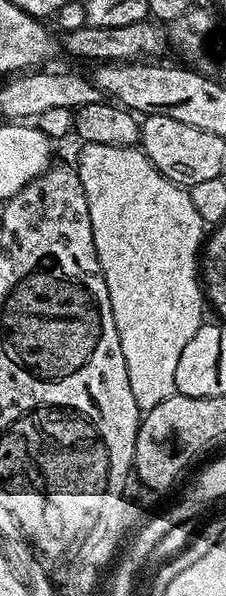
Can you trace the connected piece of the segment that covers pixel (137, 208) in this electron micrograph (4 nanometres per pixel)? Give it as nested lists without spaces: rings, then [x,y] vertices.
[[[84,144],[81,147],[80,164],[78,171],[80,181],[86,190],[86,202],[90,210],[90,222],[94,230],[94,246],[102,266],[102,274],[106,278],[106,286],[110,294],[110,306],[114,314],[114,322],[118,326],[118,338],[122,342],[122,354],[126,358],[126,370],[130,378],[130,391],[134,393],[134,402],[142,409],[147,410],[166,402],[166,398],[177,395],[176,371],[178,370],[178,358],[182,358],[182,350],[190,338],[205,323],[204,296],[200,293],[200,284],[196,281],[196,251],[200,248],[200,239],[204,236],[206,225],[191,202],[189,193],[180,185],[170,182],[164,177],[150,161],[144,157],[139,147],[123,148],[120,144]]]

